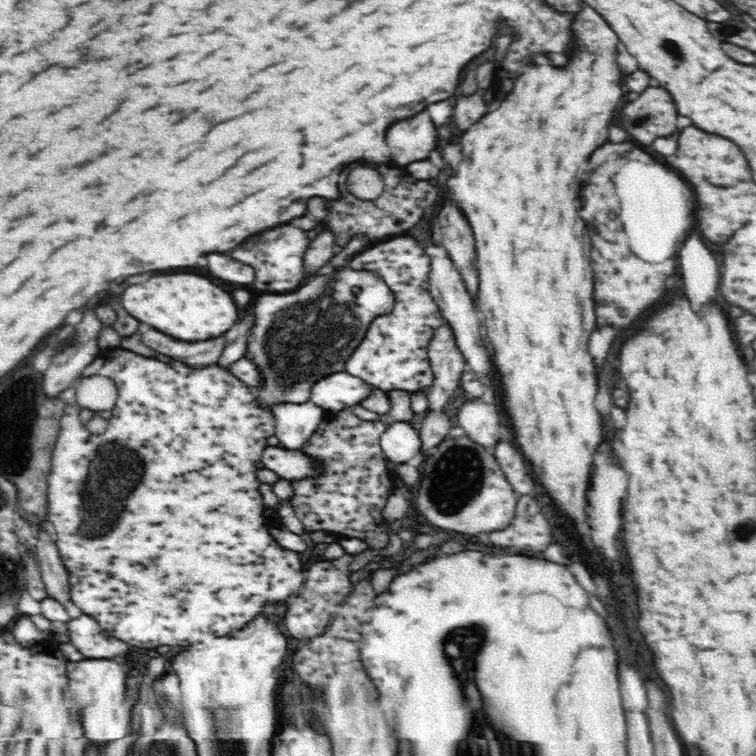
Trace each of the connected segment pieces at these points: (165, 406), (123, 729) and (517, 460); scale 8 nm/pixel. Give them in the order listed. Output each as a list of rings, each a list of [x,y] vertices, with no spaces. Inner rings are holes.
[[[104,358],[104,360],[94,360],[88,368],[82,371],[81,376],[62,392],[62,395],[66,401],[66,408],[60,420],[59,435],[54,443],[51,456],[52,472],[47,482],[47,520],[52,522],[56,530],[55,542],[68,572],[71,601],[83,614],[96,618],[110,636],[116,636],[122,642],[134,644],[138,648],[156,648],[164,644],[166,646],[168,644],[190,646],[190,644],[202,642],[202,636],[206,634],[224,636],[224,634],[230,634],[232,630],[242,628],[246,622],[252,621],[252,616],[262,612],[262,606],[267,600],[286,600],[288,597],[299,594],[305,581],[305,573],[302,572],[305,568],[302,568],[301,560],[296,552],[288,552],[272,540],[268,532],[268,524],[262,518],[262,496],[258,492],[258,480],[254,474],[256,466],[263,466],[260,459],[261,450],[266,446],[266,436],[274,434],[275,418],[272,411],[265,410],[265,407],[257,402],[256,395],[252,398],[250,390],[240,380],[236,380],[226,370],[218,370],[216,366],[210,366],[206,370],[190,370],[180,362],[166,364],[160,360],[142,358],[142,366],[140,366],[136,362],[118,364],[118,360],[114,358],[110,360]],[[94,374],[108,376],[116,382],[116,386],[120,386],[120,396],[110,414],[110,426],[107,426],[106,434],[92,434],[86,429],[86,423],[80,417],[82,407],[76,400],[76,383]]]
[[[82,659],[68,662],[68,679],[70,679],[70,696],[74,705],[80,708],[80,719],[90,741],[100,745],[111,740],[126,738],[132,733],[132,708],[134,704],[128,702],[128,686],[126,680],[132,670],[136,670],[136,662],[116,662],[113,659]]]
[[[500,441],[494,445],[494,454],[500,458],[502,470],[508,476],[510,484],[518,494],[534,494],[534,478],[530,474],[530,466],[526,466],[526,458],[522,458],[522,450],[514,446],[514,442]]]

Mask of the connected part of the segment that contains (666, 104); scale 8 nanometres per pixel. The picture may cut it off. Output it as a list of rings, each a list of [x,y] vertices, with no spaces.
[[[648,88],[624,108],[622,126],[642,144],[652,144],[656,138],[678,130],[676,118],[672,96],[664,88]]]

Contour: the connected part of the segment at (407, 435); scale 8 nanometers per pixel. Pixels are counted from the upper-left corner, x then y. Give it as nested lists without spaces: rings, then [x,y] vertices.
[[[402,421],[387,425],[379,443],[387,460],[394,466],[400,466],[420,452],[422,441],[419,432],[410,423]]]

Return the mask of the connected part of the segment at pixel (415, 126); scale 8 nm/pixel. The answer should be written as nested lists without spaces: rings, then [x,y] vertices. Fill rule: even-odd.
[[[428,112],[416,114],[414,118],[402,118],[402,122],[394,122],[390,126],[390,134],[386,134],[390,152],[398,164],[410,164],[414,160],[422,160],[436,146],[436,130]]]

